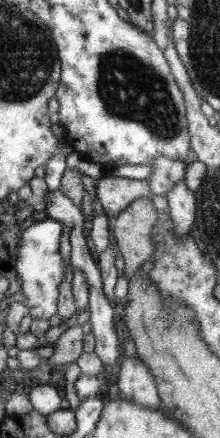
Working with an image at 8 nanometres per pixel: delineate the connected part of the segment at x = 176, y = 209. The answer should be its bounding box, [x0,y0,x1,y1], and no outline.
[166,180,197,237]

